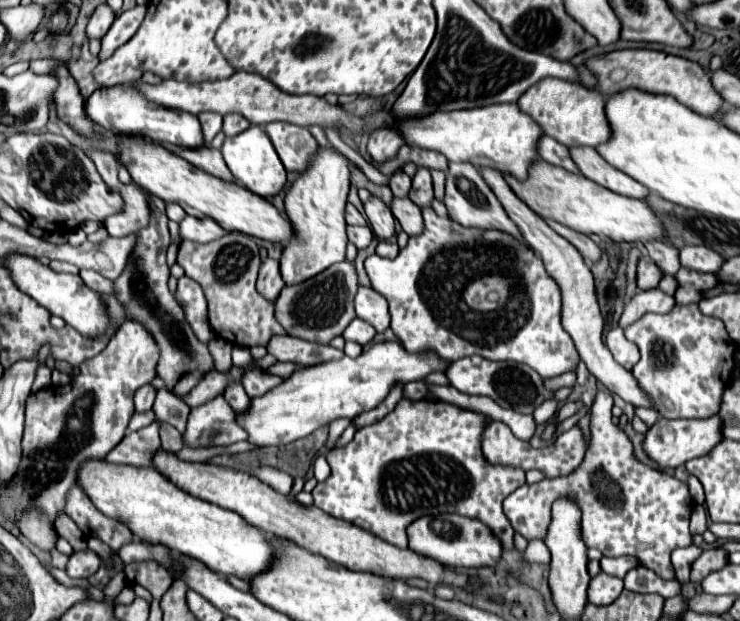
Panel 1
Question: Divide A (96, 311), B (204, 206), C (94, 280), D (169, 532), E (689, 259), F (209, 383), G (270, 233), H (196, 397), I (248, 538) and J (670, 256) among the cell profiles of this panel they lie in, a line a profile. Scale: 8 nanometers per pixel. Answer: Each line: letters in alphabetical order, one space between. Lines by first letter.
A
B G
C
D I
E
F H
J

